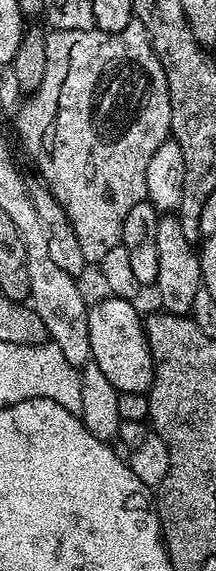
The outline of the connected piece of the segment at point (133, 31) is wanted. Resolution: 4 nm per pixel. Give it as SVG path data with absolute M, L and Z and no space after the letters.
M135 18L130 22L130 26L126 26L126 30L118 30L117 32L97 32L95 30L62 30L57 32L52 30L47 33L47 37L47 50L49 52L58 51L62 54L66 54L68 50L72 52L72 56L66 56L68 64L72 64L72 68L68 69L68 77L64 81L64 90L60 97L60 117L57 120L54 144L50 153L50 163L52 162L52 165L48 168L52 177L46 181L46 186L61 208L64 209L71 226L73 226L86 262L89 265L96 266L99 265L102 258L106 258L109 250L114 250L114 246L121 243L122 226L125 224L126 216L138 202L146 198L146 165L150 163L150 157L154 155L154 150L158 150L158 146L162 146L165 140L169 139L172 130L168 83L166 82L166 74L162 70L162 62L158 62L158 58L152 49L148 31Z

